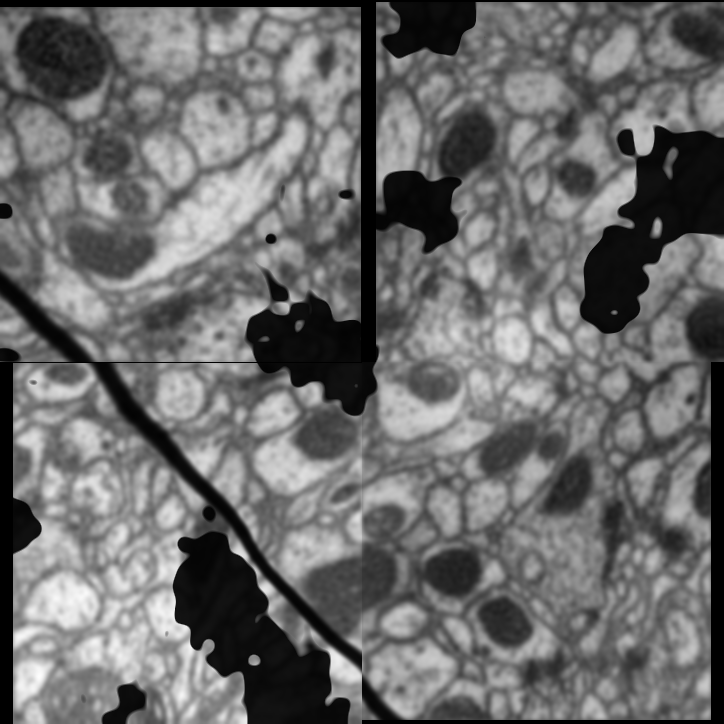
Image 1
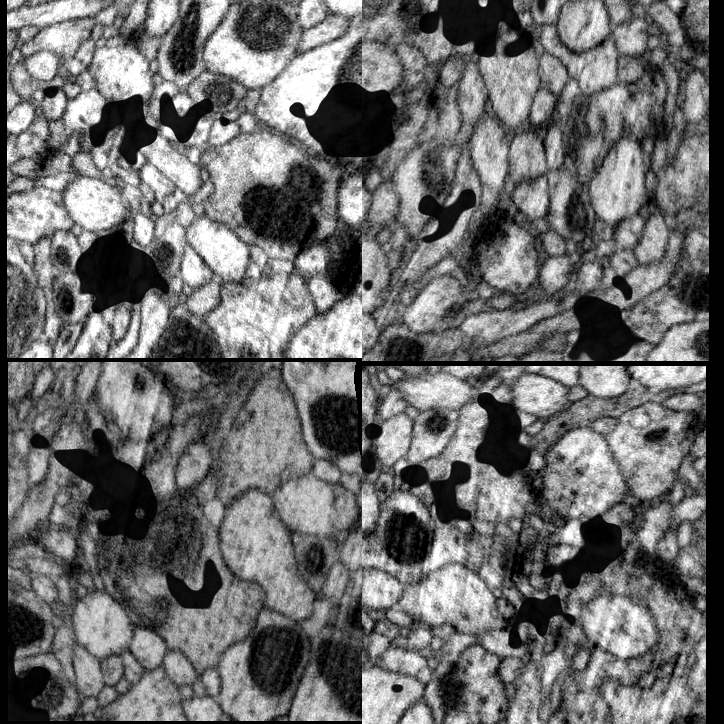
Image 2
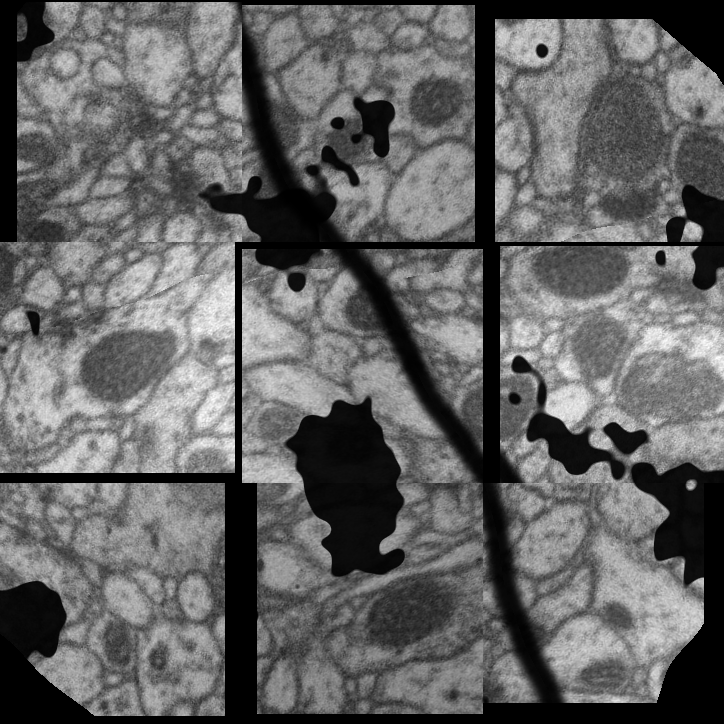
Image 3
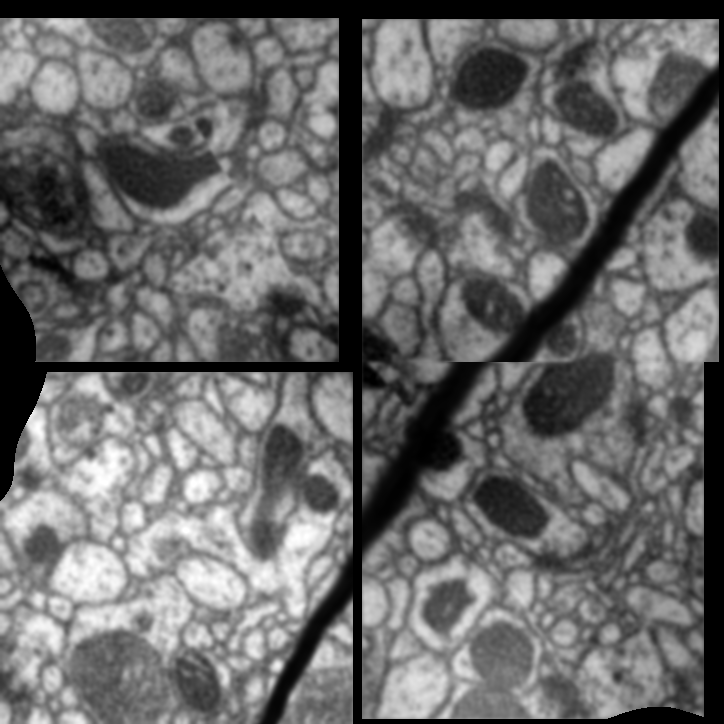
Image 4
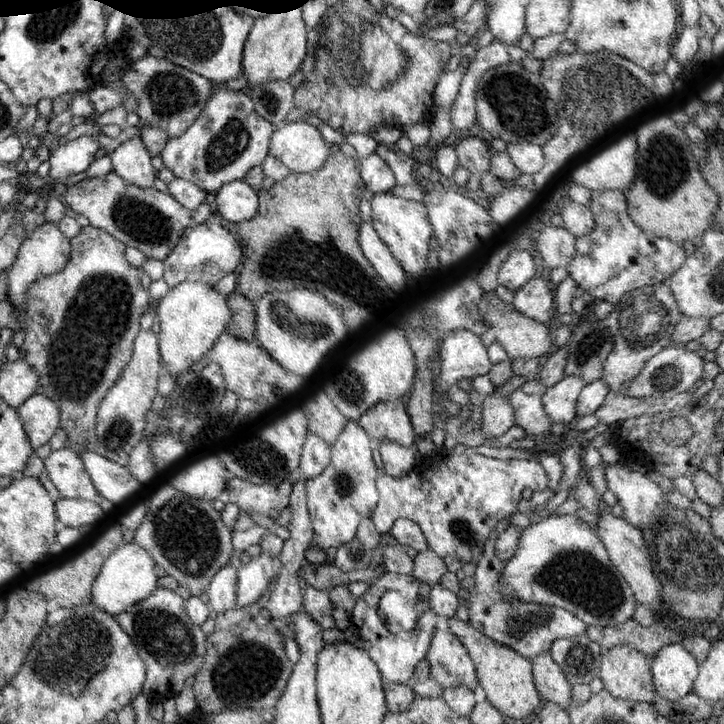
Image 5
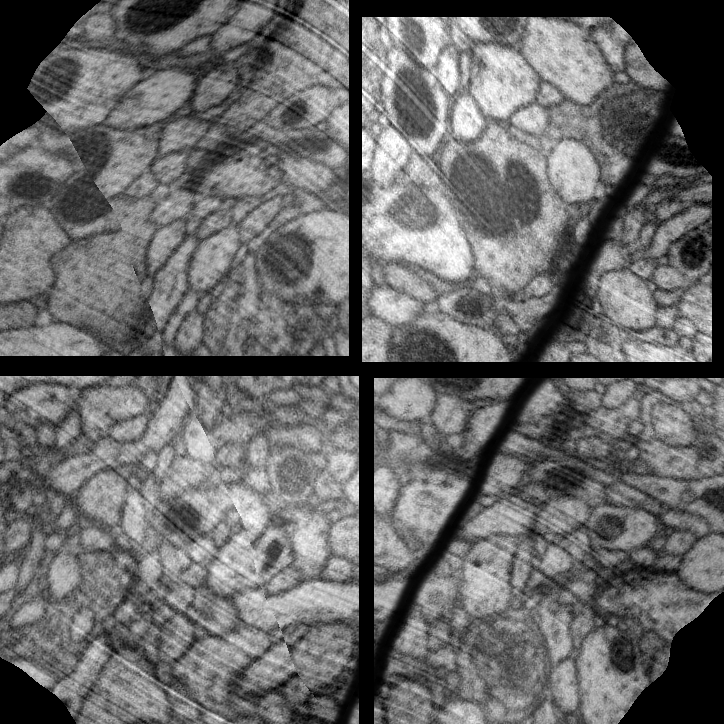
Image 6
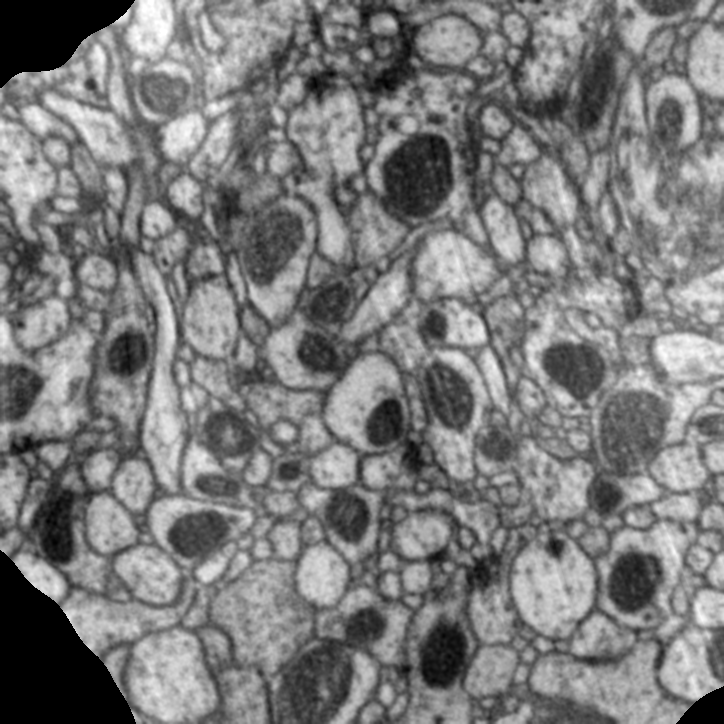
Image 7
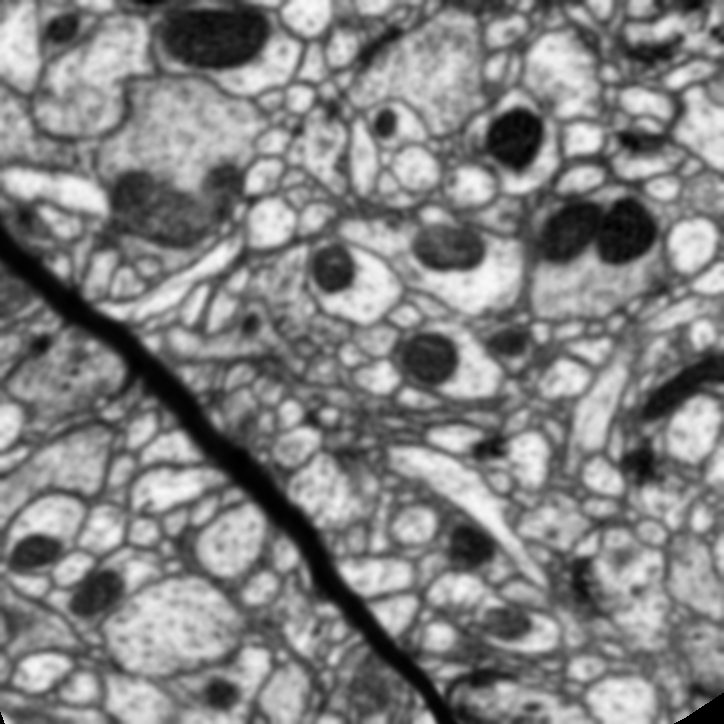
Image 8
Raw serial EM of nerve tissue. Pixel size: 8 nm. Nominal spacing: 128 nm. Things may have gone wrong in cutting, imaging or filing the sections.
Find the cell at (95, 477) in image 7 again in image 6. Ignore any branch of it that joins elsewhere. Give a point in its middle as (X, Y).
(256, 11)

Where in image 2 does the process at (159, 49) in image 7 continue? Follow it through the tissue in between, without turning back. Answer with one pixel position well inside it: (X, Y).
(355, 342)

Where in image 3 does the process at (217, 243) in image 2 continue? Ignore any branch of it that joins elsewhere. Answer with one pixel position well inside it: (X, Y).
(122, 597)

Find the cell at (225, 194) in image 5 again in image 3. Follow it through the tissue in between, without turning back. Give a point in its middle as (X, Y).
(195, 599)

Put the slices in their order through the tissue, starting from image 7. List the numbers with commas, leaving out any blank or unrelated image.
7, 3, 5, 4, 1, 6, 8, 2

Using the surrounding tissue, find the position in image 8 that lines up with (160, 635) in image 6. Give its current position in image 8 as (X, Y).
(131, 421)

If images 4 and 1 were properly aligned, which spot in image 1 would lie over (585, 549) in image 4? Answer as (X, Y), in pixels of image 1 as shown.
(558, 664)

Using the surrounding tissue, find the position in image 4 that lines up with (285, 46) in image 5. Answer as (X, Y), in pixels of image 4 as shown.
(390, 703)

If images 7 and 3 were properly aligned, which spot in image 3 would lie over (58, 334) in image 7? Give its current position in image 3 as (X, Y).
(392, 704)

